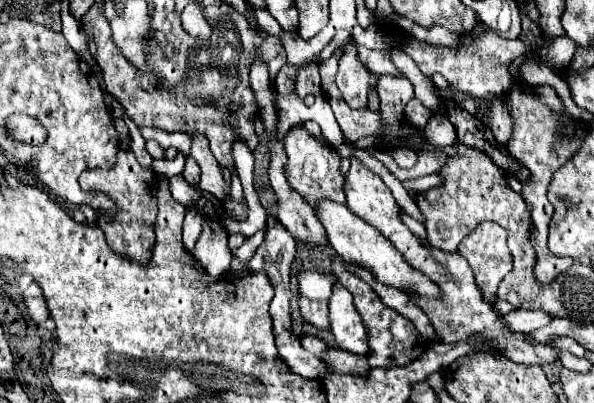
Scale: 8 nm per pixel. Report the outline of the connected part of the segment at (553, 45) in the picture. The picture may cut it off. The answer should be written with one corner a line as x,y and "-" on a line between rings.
561,35
553,40
548,41
548,49
545,54
545,65
554,72
559,73
565,69
565,65
571,59
571,53
575,51
575,43
571,39
567,39
567,35

